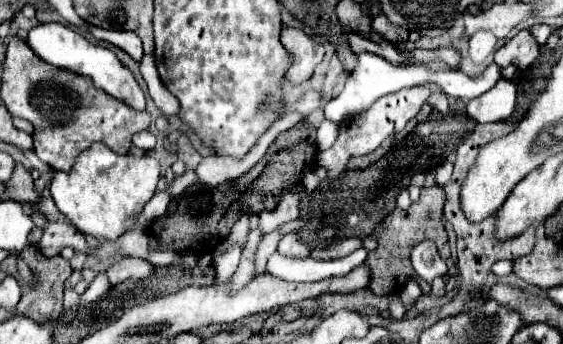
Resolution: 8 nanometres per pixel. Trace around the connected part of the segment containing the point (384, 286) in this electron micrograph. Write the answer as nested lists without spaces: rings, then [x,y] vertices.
[[[433,185],[433,187],[423,187],[421,189],[421,199],[417,203],[413,203],[407,211],[399,211],[395,209],[387,221],[385,221],[385,231],[381,237],[375,237],[379,241],[379,247],[377,251],[373,251],[369,257],[367,257],[367,265],[371,267],[371,285],[369,289],[375,293],[375,295],[387,295],[391,291],[401,291],[403,285],[409,281],[409,279],[415,279],[419,281],[423,293],[429,293],[431,291],[431,285],[425,283],[423,279],[419,279],[415,273],[413,273],[413,267],[411,267],[411,261],[409,261],[409,255],[411,255],[411,249],[429,239],[433,241],[439,249],[447,243],[447,231],[445,231],[445,225],[443,225],[443,207],[445,207],[445,191],[443,187],[439,185]]]

